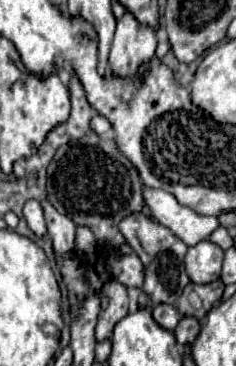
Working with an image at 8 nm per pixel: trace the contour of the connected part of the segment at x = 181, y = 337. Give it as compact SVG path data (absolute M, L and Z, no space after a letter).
M184 316L184 318L180 320L180 324L176 326L176 330L174 330L174 336L176 336L178 344L186 346L186 344L192 344L192 342L196 340L198 332L200 332L200 322L198 322L196 318Z

